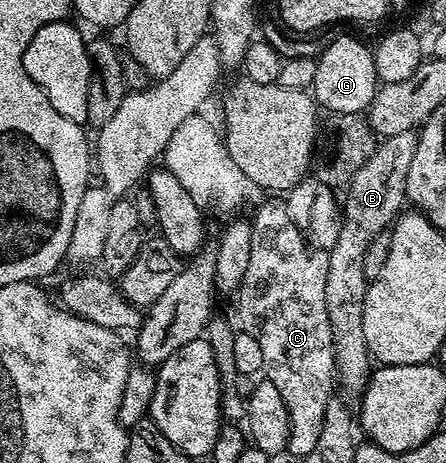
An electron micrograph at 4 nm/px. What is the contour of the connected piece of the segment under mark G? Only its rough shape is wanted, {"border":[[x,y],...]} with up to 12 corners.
{"border":[[336,38],[316,58],[317,103],[364,114],[378,89],[373,51]]}

